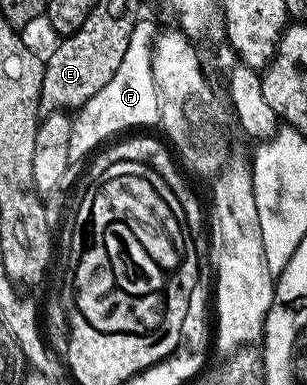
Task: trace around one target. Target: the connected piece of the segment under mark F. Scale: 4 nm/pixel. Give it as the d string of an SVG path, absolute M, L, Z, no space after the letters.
M138 18L134 30L131 31L126 54L116 68L115 75L106 87L93 95L74 116L70 146L67 150L70 164L77 165L77 162L85 158L99 143L115 133L131 127L156 126L160 122L158 97L155 95L154 75L151 71L152 45L156 34L157 27L151 20Z

